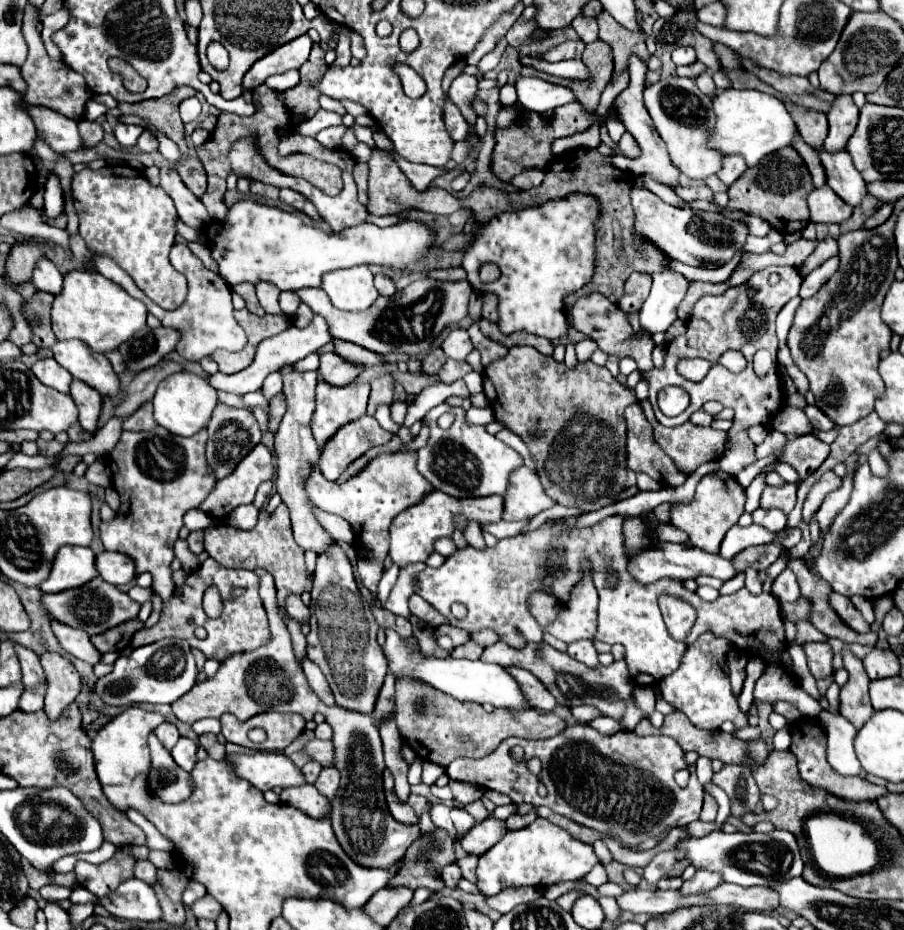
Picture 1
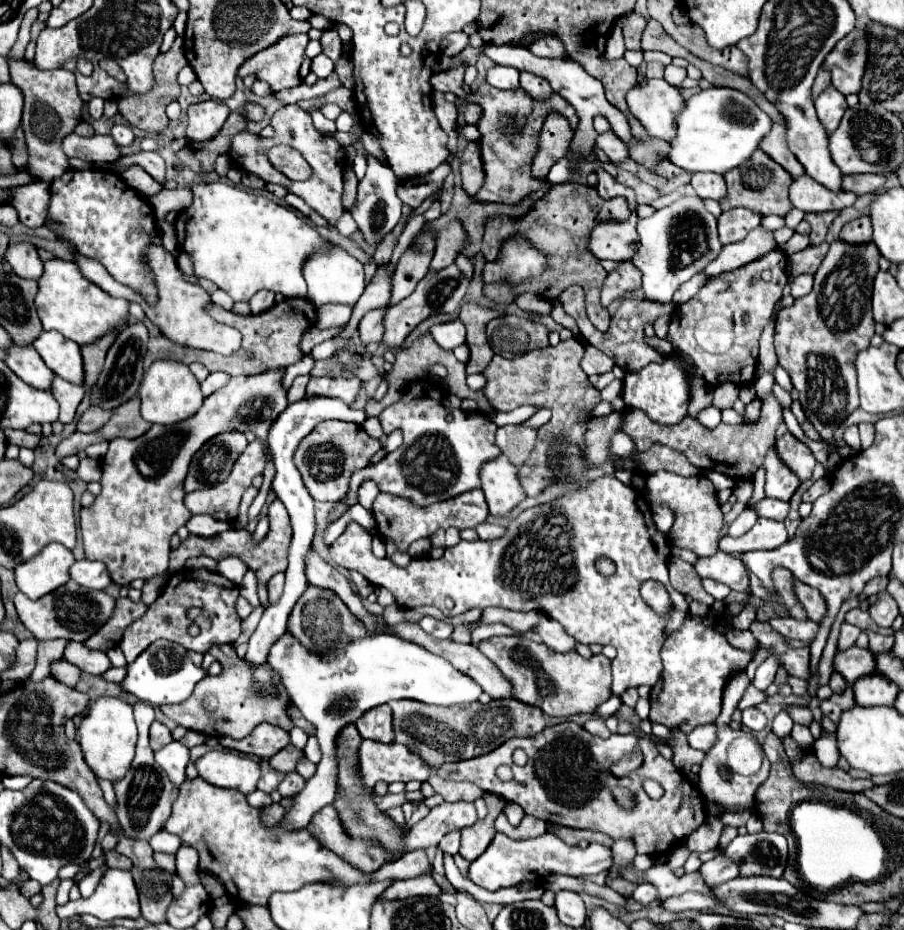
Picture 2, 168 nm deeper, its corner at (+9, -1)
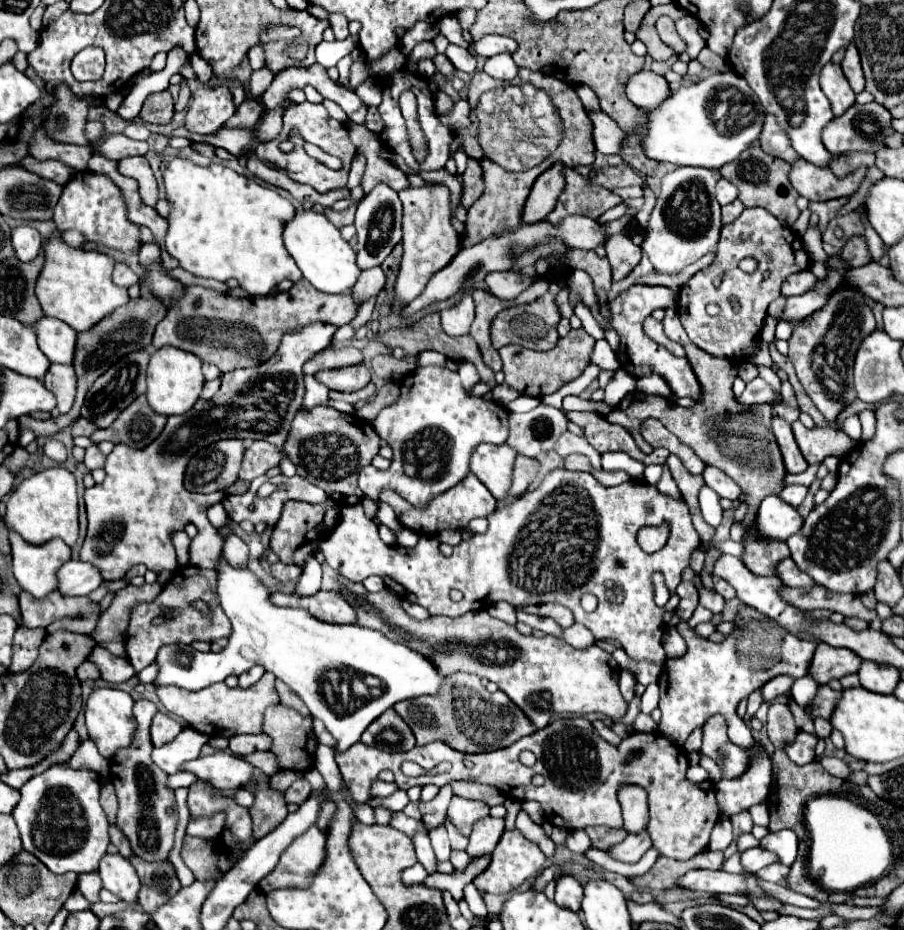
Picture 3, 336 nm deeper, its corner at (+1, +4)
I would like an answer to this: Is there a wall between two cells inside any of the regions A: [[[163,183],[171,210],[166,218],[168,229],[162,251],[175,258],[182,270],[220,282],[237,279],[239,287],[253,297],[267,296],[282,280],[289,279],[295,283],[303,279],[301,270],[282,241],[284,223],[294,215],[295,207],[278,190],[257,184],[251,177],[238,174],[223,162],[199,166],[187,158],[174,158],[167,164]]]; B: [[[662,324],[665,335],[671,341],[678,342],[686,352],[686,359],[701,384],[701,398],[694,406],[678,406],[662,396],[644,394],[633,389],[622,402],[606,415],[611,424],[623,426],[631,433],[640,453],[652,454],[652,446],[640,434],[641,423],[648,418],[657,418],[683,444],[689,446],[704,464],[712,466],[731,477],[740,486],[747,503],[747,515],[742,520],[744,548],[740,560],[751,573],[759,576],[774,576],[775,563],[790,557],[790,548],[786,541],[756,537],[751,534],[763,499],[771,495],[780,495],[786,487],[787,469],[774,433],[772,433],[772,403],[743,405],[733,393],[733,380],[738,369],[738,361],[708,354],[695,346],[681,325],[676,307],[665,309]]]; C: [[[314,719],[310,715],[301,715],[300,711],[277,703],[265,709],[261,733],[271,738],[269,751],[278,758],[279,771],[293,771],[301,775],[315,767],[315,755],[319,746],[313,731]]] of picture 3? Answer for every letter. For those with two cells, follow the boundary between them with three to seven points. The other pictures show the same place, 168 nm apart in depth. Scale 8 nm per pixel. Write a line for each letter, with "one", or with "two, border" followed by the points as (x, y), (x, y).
A: one
B: one
C: one

